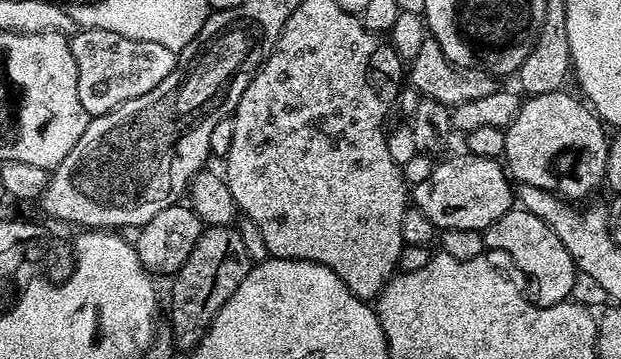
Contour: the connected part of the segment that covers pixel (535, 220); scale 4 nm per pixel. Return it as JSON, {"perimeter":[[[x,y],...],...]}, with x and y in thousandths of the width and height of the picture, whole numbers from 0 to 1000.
{"perimeter":[[[828,577],[816,588],[787,638],[779,641],[783,696],[815,705],[828,741],[834,738],[858,780],[865,802],[863,847],[892,850],[919,830],[919,799],[926,799],[931,747],[923,735],[919,710],[913,710],[913,688],[894,655],[894,643],[868,599],[855,599],[847,582]]]}

